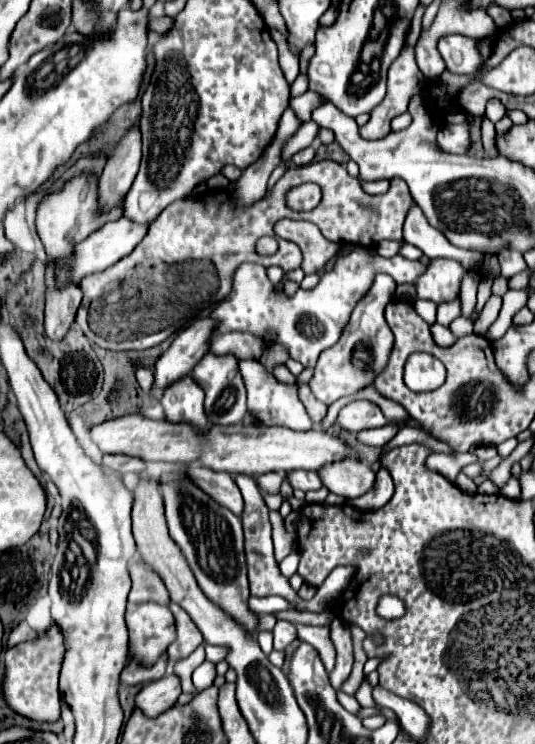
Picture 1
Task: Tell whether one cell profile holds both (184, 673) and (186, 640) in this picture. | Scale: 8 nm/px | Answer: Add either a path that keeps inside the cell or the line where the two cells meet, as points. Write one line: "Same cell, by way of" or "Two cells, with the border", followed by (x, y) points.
Two cells, with the border (172, 669), (179, 660), (182, 660), (183, 658), (187, 658), (187, 656), (190, 656), (202, 643), (205, 642)

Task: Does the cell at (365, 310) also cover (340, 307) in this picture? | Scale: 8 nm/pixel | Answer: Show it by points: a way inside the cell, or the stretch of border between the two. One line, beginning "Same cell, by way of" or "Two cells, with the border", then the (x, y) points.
Two cells, with the border (313, 370), (321, 352), (328, 350), (341, 339), (344, 329), (350, 322), (355, 306), (357, 306), (361, 298), (367, 295), (373, 282)

